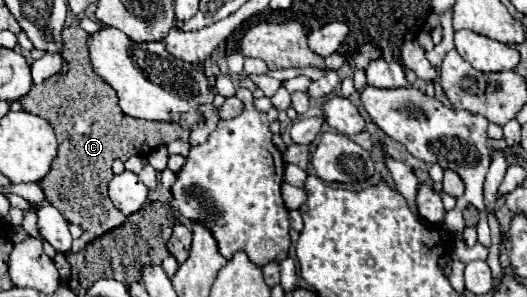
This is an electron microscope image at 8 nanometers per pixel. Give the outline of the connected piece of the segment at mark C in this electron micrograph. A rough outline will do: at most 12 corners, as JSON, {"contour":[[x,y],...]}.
{"contour":[[70,24],[62,70],[22,98],[58,156],[46,200],[84,234],[124,224],[112,162],[148,158],[188,132],[126,116]]}

